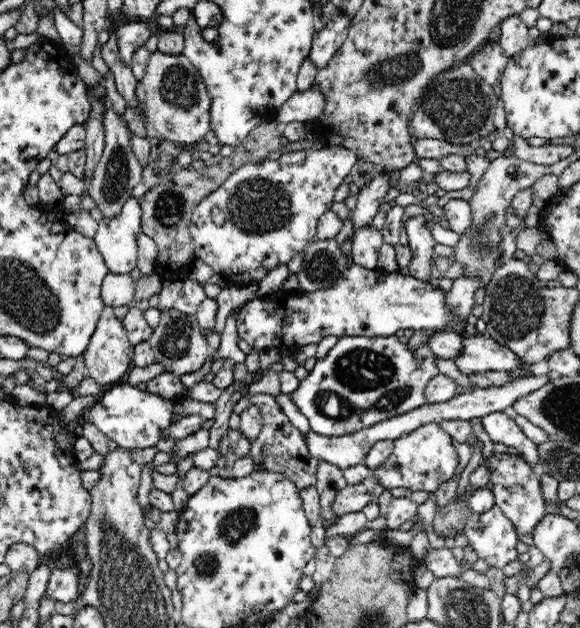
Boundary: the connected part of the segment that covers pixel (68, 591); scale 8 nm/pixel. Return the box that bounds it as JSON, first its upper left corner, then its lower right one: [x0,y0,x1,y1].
[39,567,80,602]

